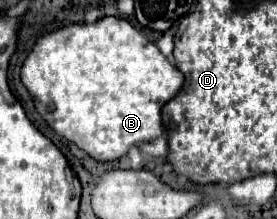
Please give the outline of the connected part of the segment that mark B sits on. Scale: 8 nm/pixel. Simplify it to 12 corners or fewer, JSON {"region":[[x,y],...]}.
{"region":[[125,18],[41,36],[37,112],[99,162],[165,136],[185,76]]}

